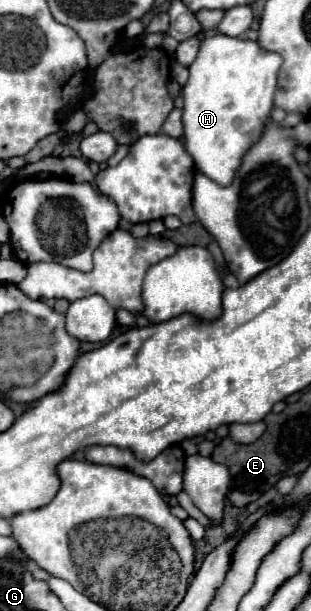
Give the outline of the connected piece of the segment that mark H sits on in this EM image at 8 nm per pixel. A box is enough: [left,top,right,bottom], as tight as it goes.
[182,32,280,186]

